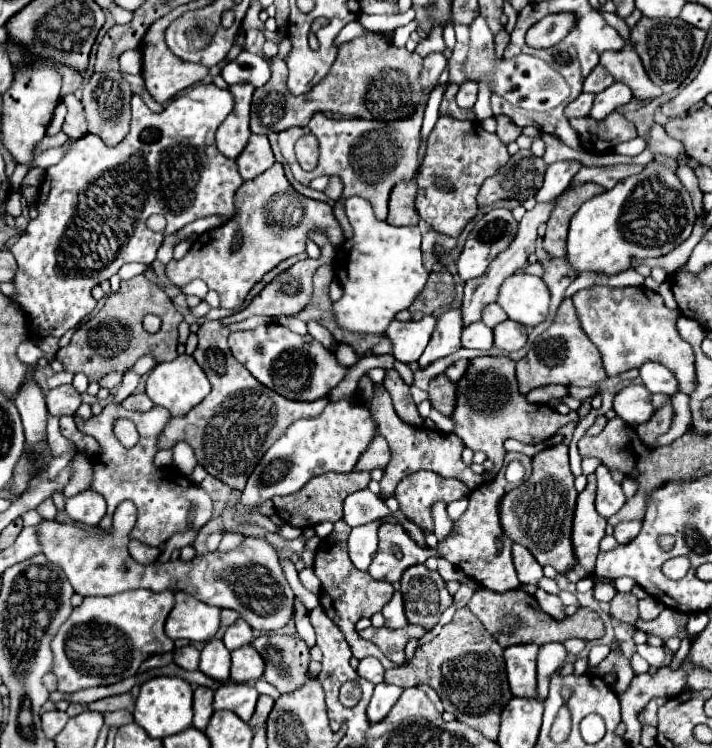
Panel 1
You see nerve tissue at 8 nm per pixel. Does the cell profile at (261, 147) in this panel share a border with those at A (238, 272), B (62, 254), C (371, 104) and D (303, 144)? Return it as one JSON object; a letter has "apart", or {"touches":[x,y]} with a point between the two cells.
{"A":{"touches":[260,173]},"B":{"touches":[238,170]},"C":{"touches":[259,134]},"D":"apart"}

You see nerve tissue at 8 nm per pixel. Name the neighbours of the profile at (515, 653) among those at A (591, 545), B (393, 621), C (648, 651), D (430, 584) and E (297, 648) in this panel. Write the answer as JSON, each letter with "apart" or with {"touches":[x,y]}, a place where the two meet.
{"A":"apart","B":"apart","C":"apart","D":"apart","E":"apart"}

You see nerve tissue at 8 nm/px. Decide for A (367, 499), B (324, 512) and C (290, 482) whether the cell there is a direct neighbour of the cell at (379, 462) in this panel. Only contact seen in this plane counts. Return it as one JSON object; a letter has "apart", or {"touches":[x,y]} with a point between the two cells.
{"A":"apart","B":{"touches":[361,471]},"C":{"touches":[365,451]}}

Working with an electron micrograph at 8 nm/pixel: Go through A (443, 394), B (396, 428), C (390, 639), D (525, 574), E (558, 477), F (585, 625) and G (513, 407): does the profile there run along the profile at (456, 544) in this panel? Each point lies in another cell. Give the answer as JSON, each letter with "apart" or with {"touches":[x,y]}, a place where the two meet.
{"A":"apart","B":{"touches":[478,486]},"C":"apart","D":{"touches":[514,563]},"E":{"touches":[499,515]},"F":{"touches":[497,591]},"G":{"touches":[493,478]}}

